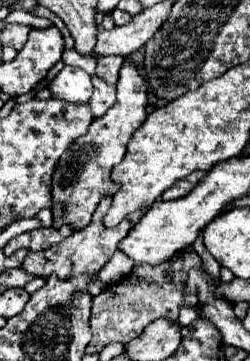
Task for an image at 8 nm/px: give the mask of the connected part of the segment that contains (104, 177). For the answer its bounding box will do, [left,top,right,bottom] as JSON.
[52,60,148,230]

